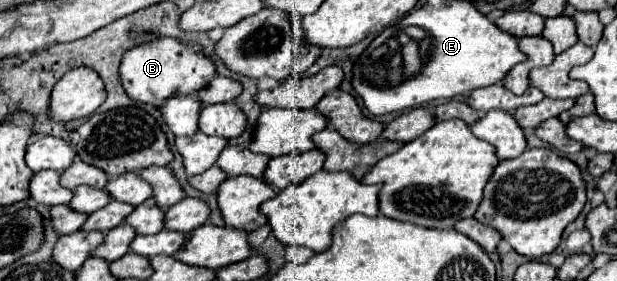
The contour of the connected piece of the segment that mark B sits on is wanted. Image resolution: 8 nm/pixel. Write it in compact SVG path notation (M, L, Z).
M158 37L152 43L126 51L118 67L118 77L126 95L138 103L156 107L162 107L162 103L174 95L188 95L206 87L214 75L216 71L210 59L206 59L202 53L192 53L184 43L170 37Z

